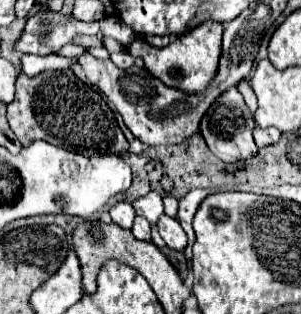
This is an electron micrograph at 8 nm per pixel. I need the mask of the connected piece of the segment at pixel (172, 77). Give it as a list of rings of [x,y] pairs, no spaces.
[[[205,20],[193,30],[177,36],[165,48],[147,46],[141,38],[137,38],[129,44],[129,52],[135,58],[143,58],[145,68],[155,78],[161,78],[161,82],[165,82],[167,86],[179,88],[183,92],[199,92],[211,82],[211,78],[215,78],[215,70],[217,70],[217,62],[221,54],[221,34],[223,34],[223,24],[215,20]]]

